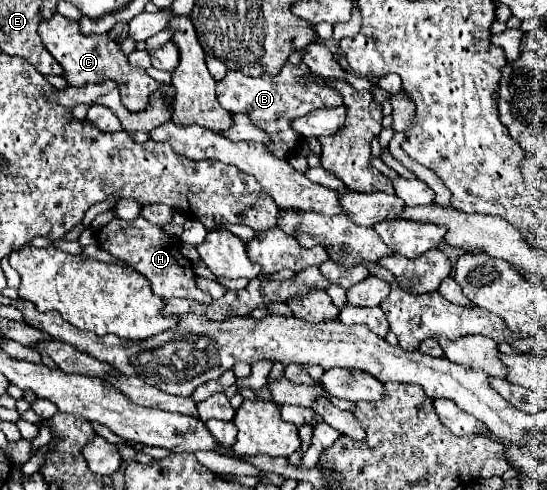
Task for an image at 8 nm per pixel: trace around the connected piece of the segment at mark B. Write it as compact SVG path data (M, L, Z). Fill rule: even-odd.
M286 63L282 67L282 71L278 75L274 75L274 79L270 79L270 75L246 77L242 73L228 71L226 77L222 81L218 81L216 95L218 95L220 105L226 111L248 115L254 125L262 127L262 131L266 131L270 135L270 143L266 143L266 149L274 157L288 159L298 151L300 141L302 141L298 131L294 131L294 127L290 127L294 117L302 117L320 107L342 105L342 95L338 95L338 91L334 91L334 87L318 85L314 79L310 79L310 75L312 75L312 71L306 63L302 63L302 65Z

